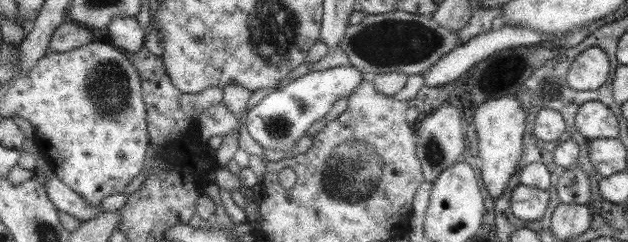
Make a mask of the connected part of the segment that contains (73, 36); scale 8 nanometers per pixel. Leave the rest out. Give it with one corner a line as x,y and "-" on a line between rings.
65,18
65,21
54,32
51,52
67,53
78,47
89,45
95,41
95,31
90,27

